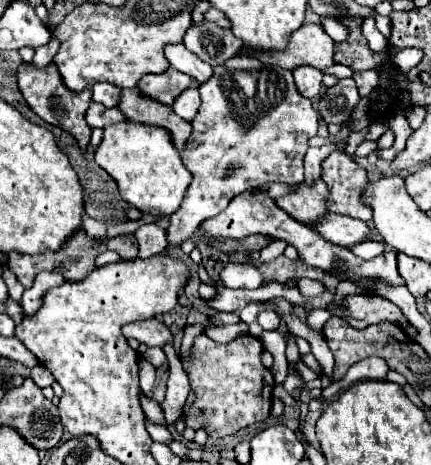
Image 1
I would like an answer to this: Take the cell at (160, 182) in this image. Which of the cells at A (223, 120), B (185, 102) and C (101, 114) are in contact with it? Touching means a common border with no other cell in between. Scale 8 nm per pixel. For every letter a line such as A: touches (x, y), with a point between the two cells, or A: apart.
A: touches (188, 185)
B: apart
C: touches (114, 123)

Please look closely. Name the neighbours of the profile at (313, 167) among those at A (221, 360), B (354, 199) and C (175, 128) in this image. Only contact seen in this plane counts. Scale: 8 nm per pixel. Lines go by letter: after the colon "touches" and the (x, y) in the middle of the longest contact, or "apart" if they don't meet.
A: apart
B: touches (322, 161)
C: apart

